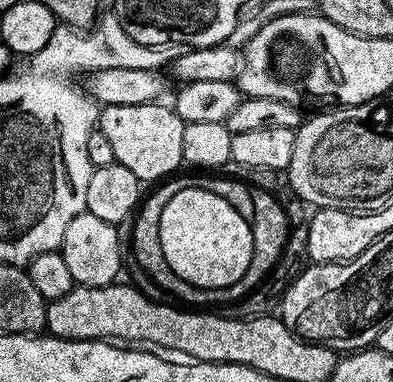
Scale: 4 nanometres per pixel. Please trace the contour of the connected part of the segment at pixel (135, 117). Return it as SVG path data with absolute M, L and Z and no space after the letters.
M155 101L144 105L112 105L100 111L100 129L112 145L115 160L124 169L132 169L143 181L162 181L173 176L183 166L184 129L186 124L175 113L173 106Z

